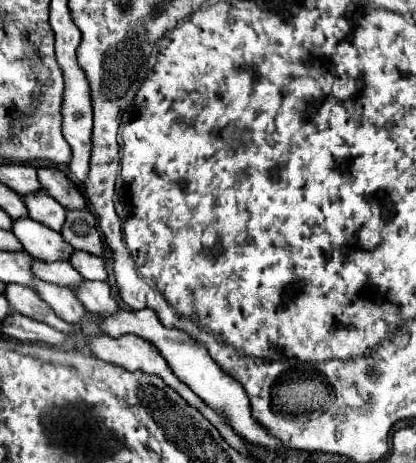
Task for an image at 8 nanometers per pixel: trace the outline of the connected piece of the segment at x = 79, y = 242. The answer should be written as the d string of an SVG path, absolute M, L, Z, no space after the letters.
M67 210L61 234L65 242L69 242L75 250L85 250L97 256L103 254L103 240L95 228L95 218L89 210Z

